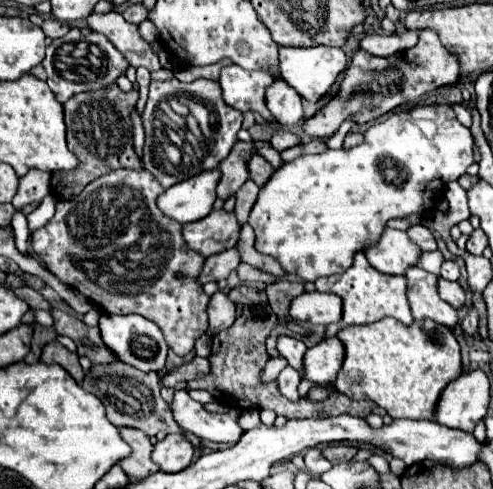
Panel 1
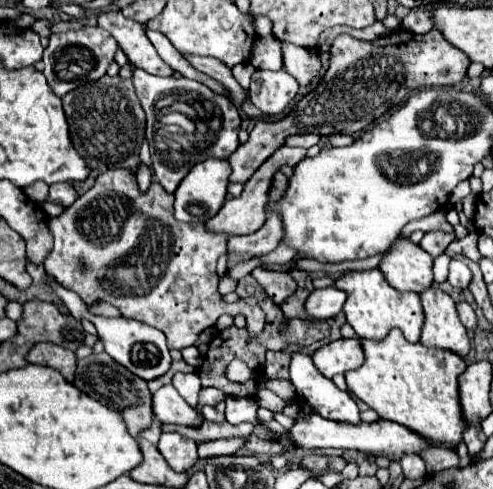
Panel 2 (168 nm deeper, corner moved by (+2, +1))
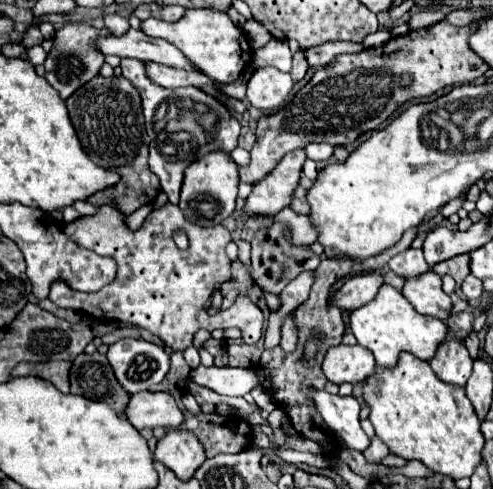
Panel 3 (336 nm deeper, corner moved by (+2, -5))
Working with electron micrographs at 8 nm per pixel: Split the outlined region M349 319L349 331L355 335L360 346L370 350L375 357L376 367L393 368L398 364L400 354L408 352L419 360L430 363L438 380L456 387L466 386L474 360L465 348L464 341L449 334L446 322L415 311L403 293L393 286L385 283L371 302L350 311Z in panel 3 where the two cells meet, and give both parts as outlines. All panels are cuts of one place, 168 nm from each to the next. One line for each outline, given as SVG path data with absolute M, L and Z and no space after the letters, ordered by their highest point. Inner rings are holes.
M386 283L371 302L350 311L349 319L349 331L355 335L360 346L370 350L375 357L376 367L380 368L393 368L398 364L400 354L403 352L430 363L439 345L449 335L446 322L433 316L419 314L403 293Z
M449 334L439 345L430 365L438 380L445 381L446 384L452 384L452 386L464 387L471 376L473 362L469 351L465 348L464 341Z

